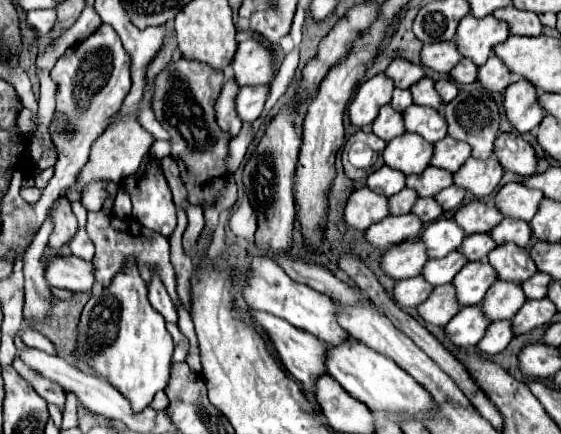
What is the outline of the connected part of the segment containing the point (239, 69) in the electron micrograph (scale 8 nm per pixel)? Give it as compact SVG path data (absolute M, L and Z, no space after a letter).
M246 40L238 44L232 68L234 78L240 86L270 84L278 72L274 54L256 40Z

